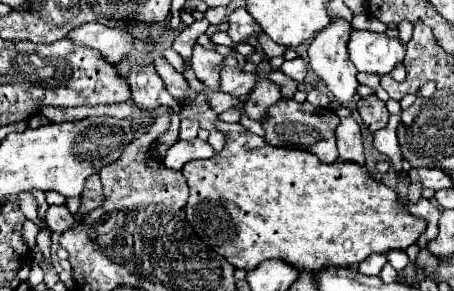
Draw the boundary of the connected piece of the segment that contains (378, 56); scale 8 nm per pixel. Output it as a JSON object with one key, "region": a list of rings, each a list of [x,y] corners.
{"region":[[[353,31],[347,49],[359,71],[375,75],[389,75],[405,59],[403,43],[385,33]]]}

